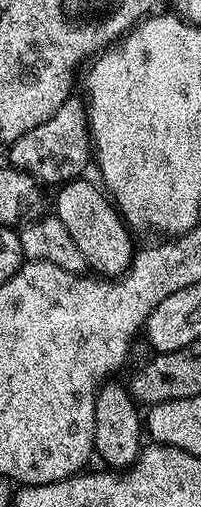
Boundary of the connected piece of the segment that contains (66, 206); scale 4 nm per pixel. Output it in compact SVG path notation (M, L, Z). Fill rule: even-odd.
M78 176L58 189L61 191L57 194L55 216L61 221L63 228L71 232L71 240L75 240L79 252L83 252L86 267L94 275L112 280L133 265L134 235L115 209L114 203L103 193L102 187L92 186L87 179L88 177Z

